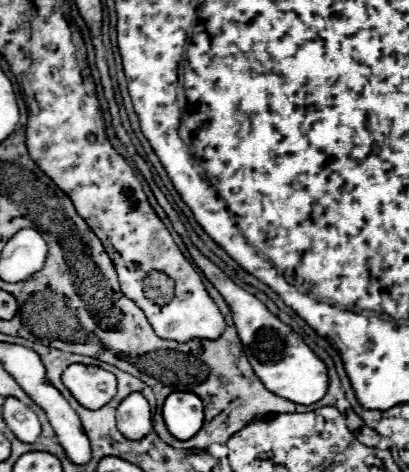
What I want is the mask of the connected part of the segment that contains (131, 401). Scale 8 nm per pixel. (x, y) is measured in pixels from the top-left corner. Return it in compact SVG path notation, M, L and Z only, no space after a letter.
M138 392L126 396L116 408L116 422L118 422L118 430L128 440L144 438L152 430L148 400Z

